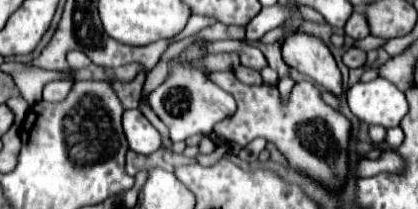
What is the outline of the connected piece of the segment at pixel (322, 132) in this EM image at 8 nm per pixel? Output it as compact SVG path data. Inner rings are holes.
M213 71L211 81L217 83L221 89L229 91L237 101L235 115L217 123L215 133L243 147L255 137L265 137L283 151L293 167L301 169L303 173L329 187L343 185L343 177L347 173L347 141L351 123L323 101L319 89L313 83L297 81L291 91L289 103L281 105L279 91L275 87L243 85L231 71Z

